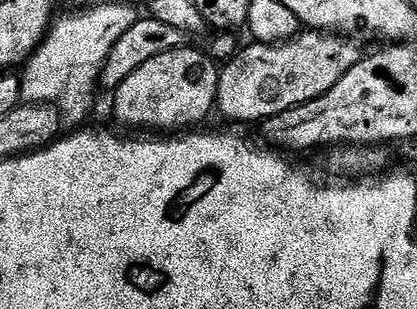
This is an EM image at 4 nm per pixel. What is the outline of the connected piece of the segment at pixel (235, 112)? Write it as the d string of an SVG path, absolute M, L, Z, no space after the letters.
M302 31L292 41L283 41L280 45L249 43L220 70L216 112L221 112L229 121L260 123L279 115L279 111L291 111L291 107L327 95L363 56L353 41L356 40L331 33Z

